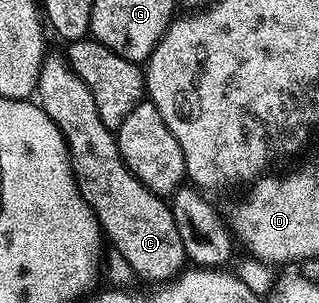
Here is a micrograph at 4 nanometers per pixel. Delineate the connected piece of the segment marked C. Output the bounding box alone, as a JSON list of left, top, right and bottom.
[38,52,186,285]

